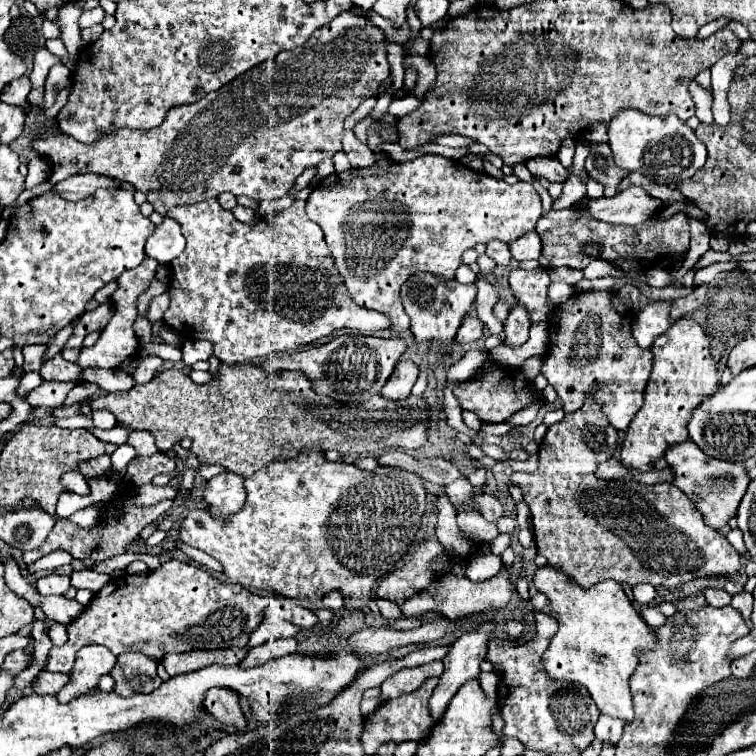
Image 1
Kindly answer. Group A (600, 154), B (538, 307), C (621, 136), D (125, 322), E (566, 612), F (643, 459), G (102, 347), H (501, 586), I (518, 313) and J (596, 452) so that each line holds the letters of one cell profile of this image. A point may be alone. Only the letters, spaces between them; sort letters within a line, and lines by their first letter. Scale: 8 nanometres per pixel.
A
B
C
D G
E
F
H
I
J

